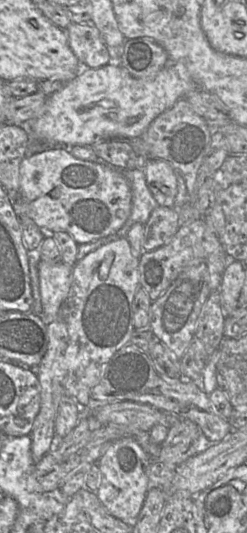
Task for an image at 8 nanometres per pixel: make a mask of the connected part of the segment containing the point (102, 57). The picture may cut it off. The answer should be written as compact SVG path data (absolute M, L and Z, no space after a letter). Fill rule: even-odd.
M71 23L65 31L69 46L83 68L100 68L112 62L108 46L92 23Z

